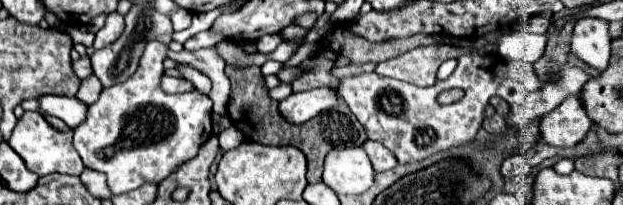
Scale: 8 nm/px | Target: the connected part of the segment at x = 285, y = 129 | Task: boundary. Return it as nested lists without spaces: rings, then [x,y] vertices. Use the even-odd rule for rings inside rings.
[[[226,65],[226,75],[232,81],[232,93],[230,93],[230,105],[228,105],[228,115],[230,115],[232,125],[236,125],[248,141],[256,141],[262,145],[292,145],[292,147],[300,149],[308,161],[308,175],[306,175],[308,183],[322,181],[322,163],[324,163],[326,153],[336,147],[334,137],[340,139],[338,141],[340,145],[348,145],[350,133],[354,133],[354,137],[352,137],[354,147],[362,145],[366,141],[364,127],[358,123],[358,119],[354,119],[354,115],[346,107],[346,103],[338,103],[332,109],[322,111],[320,115],[316,115],[314,119],[310,119],[304,125],[292,125],[286,119],[282,119],[282,115],[278,111],[278,101],[272,101],[268,97],[268,89],[264,87],[260,67]],[[350,127],[352,127],[352,131],[348,131]]]

